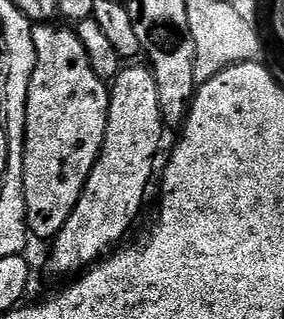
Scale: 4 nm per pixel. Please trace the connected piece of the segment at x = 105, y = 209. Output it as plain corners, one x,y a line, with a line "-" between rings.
138,63
127,64
112,82
104,147
100,151
98,162
92,167
92,175
88,175
88,183
84,183
84,191
72,215
68,215
68,223
64,223
64,227
60,227
60,231
52,239
54,250
50,253
50,269
58,277
69,278
71,275
81,274
103,260
119,244
117,241
133,227
134,220
146,201
146,188
153,177
155,180
154,160
162,149
162,129
164,130
160,111
160,91
156,91
156,79
149,64
134,64

